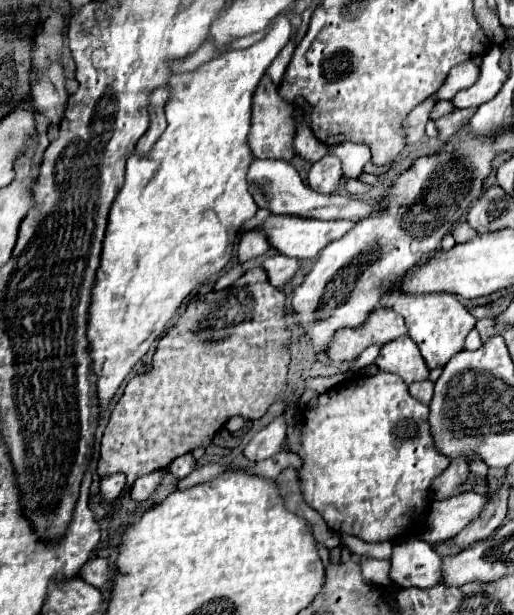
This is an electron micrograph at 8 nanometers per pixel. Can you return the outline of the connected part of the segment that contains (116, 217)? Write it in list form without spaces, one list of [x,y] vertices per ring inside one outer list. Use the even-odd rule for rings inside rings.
[[[279,16],[263,40],[245,50],[227,50],[219,58],[201,64],[197,70],[169,78],[171,100],[165,106],[167,128],[147,154],[133,152],[127,160],[127,178],[109,210],[107,232],[103,238],[101,264],[89,304],[87,340],[97,376],[99,416],[105,414],[109,402],[119,390],[125,376],[149,350],[151,342],[173,324],[179,306],[193,288],[215,278],[231,260],[233,242],[243,222],[251,220],[257,204],[249,190],[247,168],[253,160],[247,146],[251,126],[253,92],[269,64],[289,42],[289,18]]]

